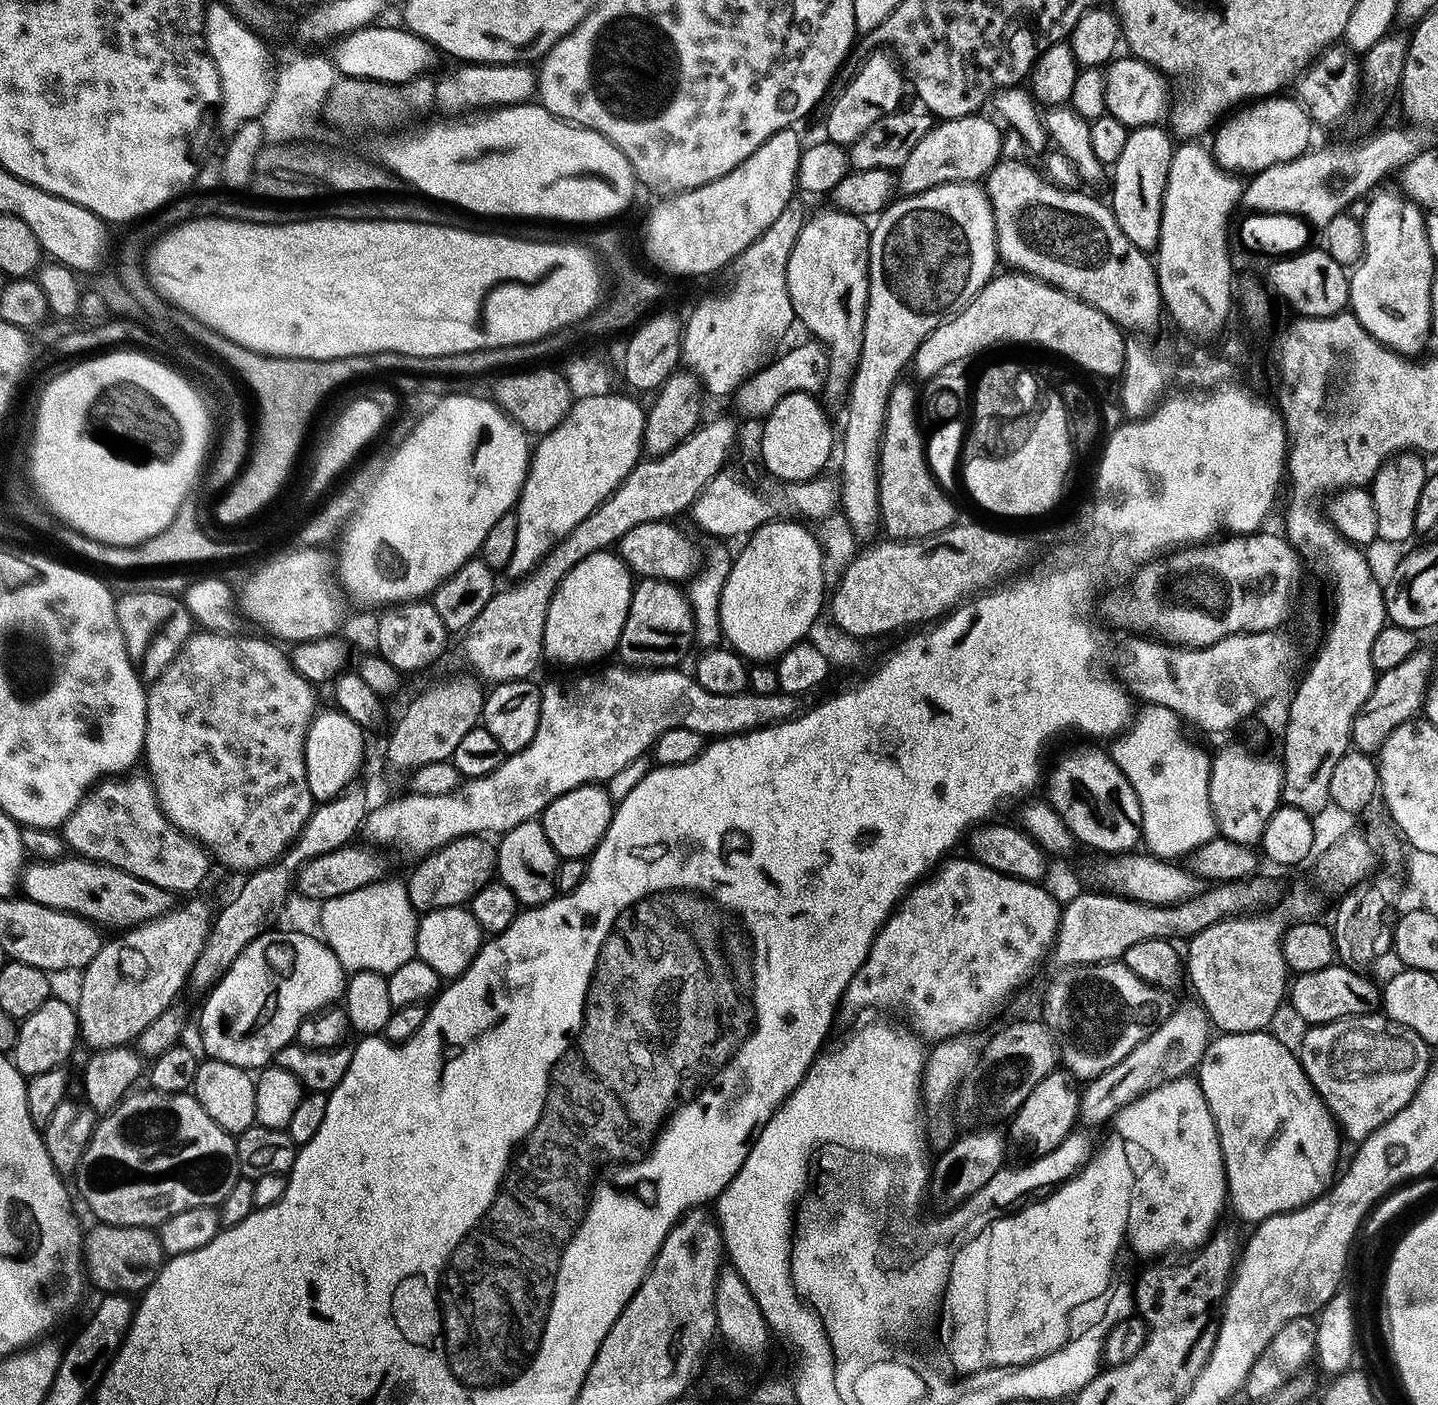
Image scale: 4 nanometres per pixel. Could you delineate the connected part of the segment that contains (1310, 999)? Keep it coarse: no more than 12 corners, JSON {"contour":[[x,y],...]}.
{"contour":[[1341,964],[1299,973],[1290,1000],[1307,1025],[1373,1015],[1379,985]]}

